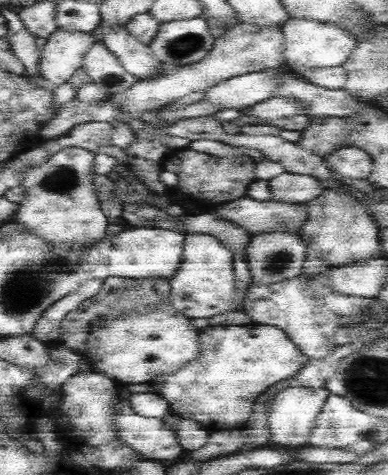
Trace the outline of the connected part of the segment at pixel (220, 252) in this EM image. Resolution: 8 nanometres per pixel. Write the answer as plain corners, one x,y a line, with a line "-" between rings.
186,234
184,262
178,274
170,280
172,306
186,314
188,318
214,318
228,310
234,310
232,304
236,298
234,288
234,254
222,246
220,240
206,234

